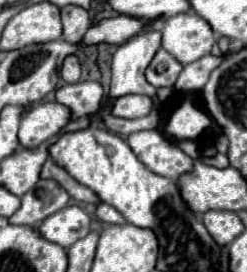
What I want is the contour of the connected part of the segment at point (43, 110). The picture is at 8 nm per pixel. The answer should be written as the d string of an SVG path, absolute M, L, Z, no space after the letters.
M36 103L30 113L22 117L18 139L22 147L38 147L42 139L56 135L68 121L70 109L62 103Z

